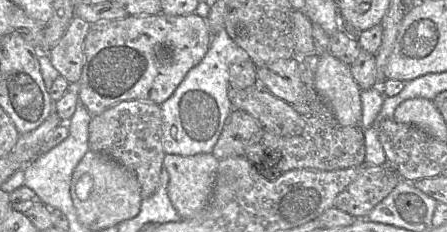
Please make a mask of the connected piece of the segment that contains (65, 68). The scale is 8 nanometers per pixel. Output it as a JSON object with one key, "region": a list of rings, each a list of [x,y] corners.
{"region":[[[75,16],[58,44],[49,51],[51,63],[70,84],[78,84],[85,64],[84,41],[91,24]]]}

